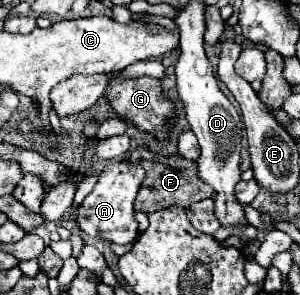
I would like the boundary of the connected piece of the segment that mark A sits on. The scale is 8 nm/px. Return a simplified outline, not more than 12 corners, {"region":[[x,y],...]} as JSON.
{"region":[[109,161],[77,225],[111,243],[137,237],[145,169]]}

